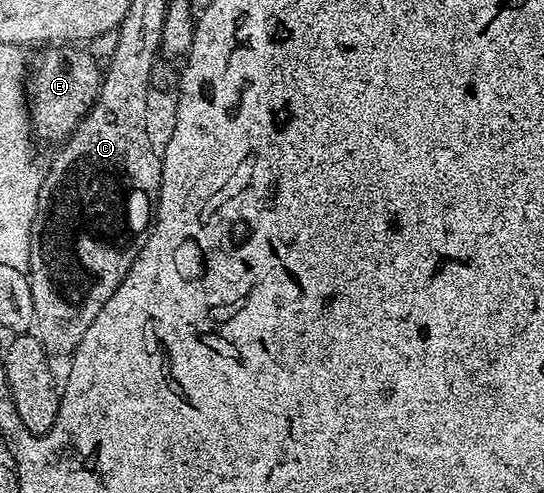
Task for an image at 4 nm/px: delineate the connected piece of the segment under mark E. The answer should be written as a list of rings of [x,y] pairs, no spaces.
[[[48,46],[30,64],[26,100],[30,105],[32,129],[44,140],[63,141],[72,135],[80,120],[96,101],[102,81],[102,64],[80,46]]]

